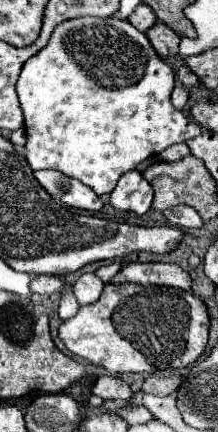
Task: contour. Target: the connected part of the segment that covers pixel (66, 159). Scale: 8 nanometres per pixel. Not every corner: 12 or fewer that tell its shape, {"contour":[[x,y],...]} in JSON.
{"contour":[[130,21],[22,67],[26,161],[108,195],[202,133]]}

